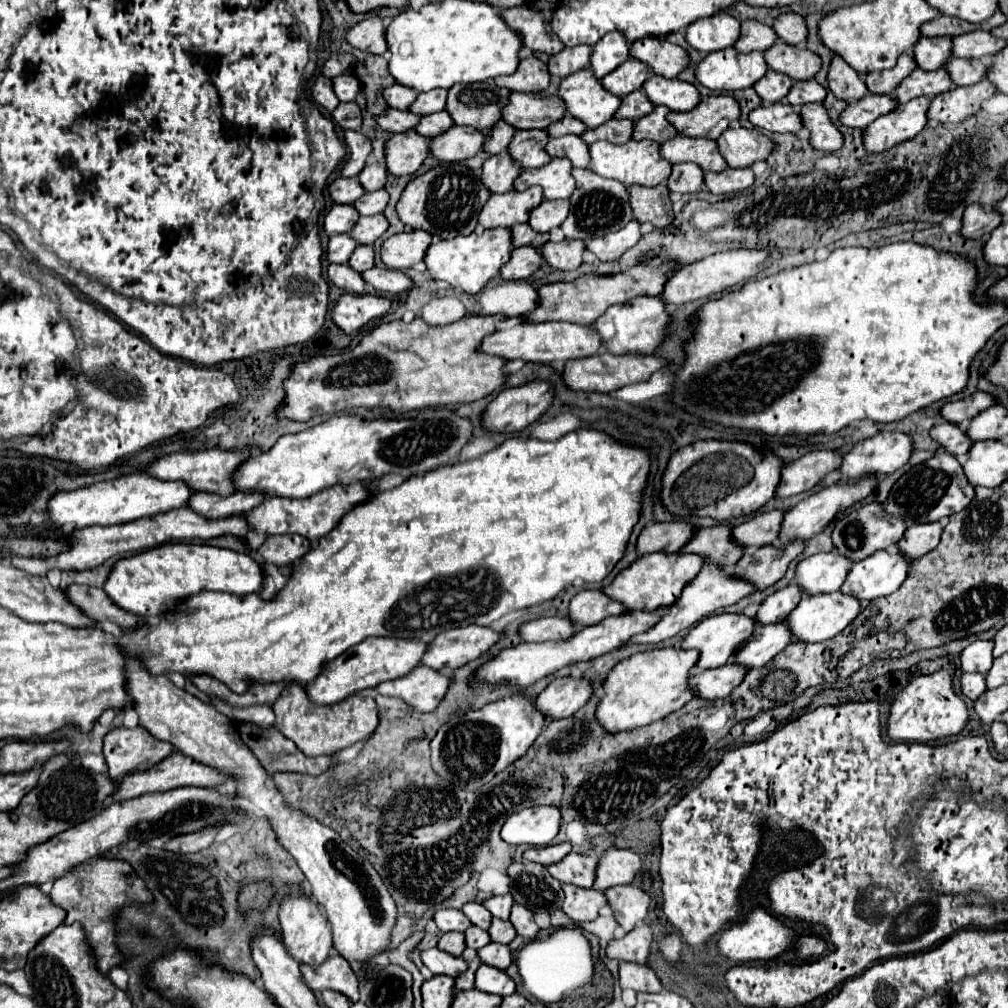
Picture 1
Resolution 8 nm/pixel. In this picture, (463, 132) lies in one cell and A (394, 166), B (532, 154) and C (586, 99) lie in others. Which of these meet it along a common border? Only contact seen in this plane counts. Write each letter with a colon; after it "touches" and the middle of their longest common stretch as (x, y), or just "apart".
A: touches (428, 148)
B: apart
C: apart

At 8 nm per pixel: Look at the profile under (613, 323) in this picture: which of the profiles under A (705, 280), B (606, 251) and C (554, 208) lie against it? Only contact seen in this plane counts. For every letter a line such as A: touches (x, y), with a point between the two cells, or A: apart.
A: touches (664, 301)
B: apart
C: apart

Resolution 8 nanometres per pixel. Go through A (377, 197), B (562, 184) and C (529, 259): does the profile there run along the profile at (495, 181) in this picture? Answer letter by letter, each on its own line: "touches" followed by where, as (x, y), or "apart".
A: apart
B: touches (516, 177)
C: apart

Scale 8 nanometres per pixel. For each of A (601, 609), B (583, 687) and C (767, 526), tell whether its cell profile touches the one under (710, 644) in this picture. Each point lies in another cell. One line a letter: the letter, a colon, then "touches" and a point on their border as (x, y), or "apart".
A: apart
B: apart
C: apart

